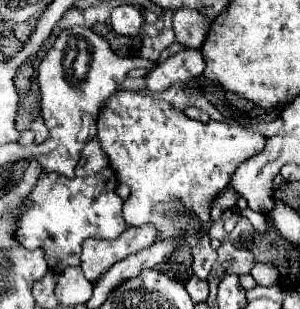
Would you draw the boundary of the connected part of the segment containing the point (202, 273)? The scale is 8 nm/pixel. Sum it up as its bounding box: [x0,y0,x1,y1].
[193,236,217,280]

